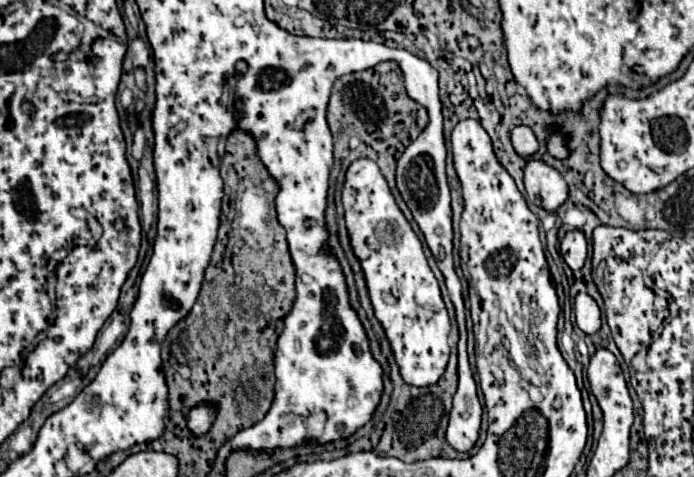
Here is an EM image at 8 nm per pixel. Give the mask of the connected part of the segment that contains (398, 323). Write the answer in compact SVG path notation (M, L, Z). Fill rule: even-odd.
M359 158L359 160L351 162L351 166L347 168L347 174L345 174L345 182L343 182L341 202L343 202L343 210L345 210L345 224L347 224L353 254L361 262L369 298L373 304L373 312L387 334L387 340L391 344L401 378L409 386L435 384L438 382L439 376L445 372L449 360L451 323L447 308L441 298L437 278L433 276L433 272L427 264L427 258L423 254L421 240L417 238L411 224L407 222L403 212L399 210L399 206L395 204L393 194L387 186L387 180L383 178L383 174L379 172L379 166L373 160ZM391 284L399 284L399 292L395 292L391 288Z

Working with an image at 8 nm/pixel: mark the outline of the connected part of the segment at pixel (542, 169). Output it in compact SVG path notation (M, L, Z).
M529 158L523 168L523 174L525 174L527 200L531 204L541 206L545 210L557 210L565 202L567 182L549 164Z

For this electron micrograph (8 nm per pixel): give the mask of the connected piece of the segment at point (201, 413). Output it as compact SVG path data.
M203 404L203 406L197 406L197 408L189 410L187 424L189 424L191 432L205 434L211 428L213 418L215 418L215 408L211 404Z

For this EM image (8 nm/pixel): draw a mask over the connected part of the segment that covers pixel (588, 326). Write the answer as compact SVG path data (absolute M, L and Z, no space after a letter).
M579 292L577 298L575 298L575 316L577 316L577 326L587 334L593 334L593 332L597 332L601 328L599 306L585 292Z

